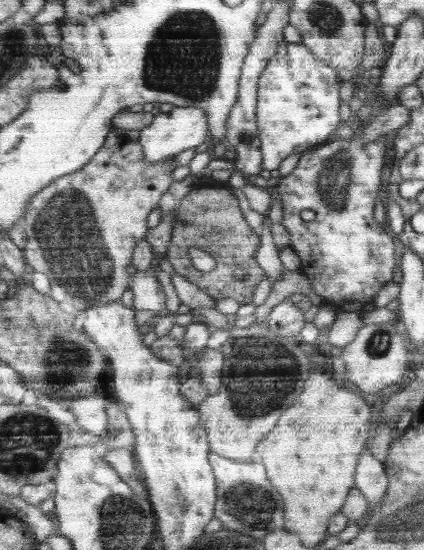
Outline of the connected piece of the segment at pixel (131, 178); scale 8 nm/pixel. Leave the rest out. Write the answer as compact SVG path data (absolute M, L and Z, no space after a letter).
M113 129L110 131L107 143L102 147L98 155L91 160L89 165L86 165L86 167L75 173L71 173L69 176L63 176L55 180L54 183L43 189L41 193L38 193L38 195L29 202L26 219L22 220L23 227L27 230L28 238L30 239L24 252L31 268L47 274L49 279L51 279L53 286L52 298L54 300L69 306L70 309L87 311L92 307L121 301L121 297L123 297L129 289L133 288L135 275L131 276L131 273L127 271L127 267L131 267L131 263L134 263L136 248L150 233L149 217L151 217L151 213L155 211L155 208L159 208L159 203L161 203L163 195L165 195L167 191L170 191L172 185L176 182L174 178L174 170L176 169L175 159L177 159L177 157L173 156L166 160L158 161L158 164L150 164L141 141L133 141L124 131Z

